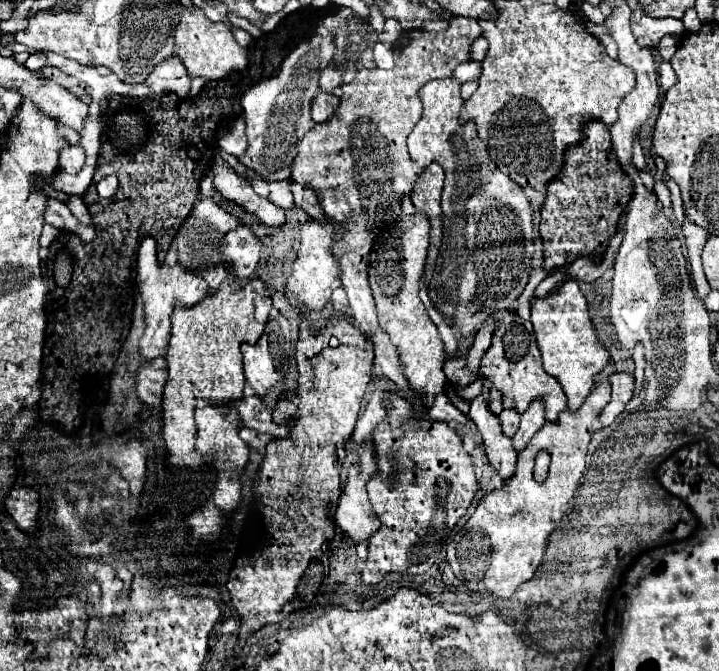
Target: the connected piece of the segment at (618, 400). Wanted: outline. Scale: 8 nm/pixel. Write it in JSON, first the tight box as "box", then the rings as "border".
{"box":[599,372,635,426],"border":[[[613,372],[609,376],[611,382],[611,402],[603,408],[599,420],[603,426],[613,424],[615,416],[625,408],[625,404],[631,400],[633,396],[633,388],[635,388],[635,376],[631,372]]]}

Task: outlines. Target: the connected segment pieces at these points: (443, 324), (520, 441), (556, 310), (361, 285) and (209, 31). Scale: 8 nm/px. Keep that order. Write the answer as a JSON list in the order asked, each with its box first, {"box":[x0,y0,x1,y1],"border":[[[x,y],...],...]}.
[{"box":[419,277,459,356],"border":[[[423,277],[420,280],[419,297],[421,298],[421,301],[423,302],[430,318],[437,326],[441,339],[444,343],[445,352],[449,356],[454,356],[459,348],[458,341],[454,335],[454,331],[449,326],[449,321],[446,321],[446,318],[442,316],[442,314],[435,308],[433,303],[431,302],[428,296],[428,289],[427,286],[425,286]]]},{"box":[513,402,545,450],"border":[[[533,402],[533,406],[529,406],[529,410],[525,410],[525,414],[521,414],[521,426],[517,430],[517,434],[513,436],[513,444],[515,450],[523,450],[525,444],[533,438],[533,434],[545,424],[545,410],[541,410],[541,402]]]},{"box":[531,282,611,412],"border":[[[561,282],[561,290],[557,294],[549,294],[549,298],[533,298],[531,300],[531,322],[537,338],[537,346],[541,350],[543,366],[547,374],[555,376],[563,386],[567,396],[567,408],[575,412],[589,390],[593,388],[593,376],[607,366],[611,354],[597,340],[589,312],[587,300],[579,290],[577,282]]]},{"box":[289,16,481,410],"border":[[[453,16],[445,32],[420,29],[400,36],[397,46],[409,64],[393,66],[391,70],[359,70],[353,82],[341,86],[343,96],[333,118],[315,124],[301,138],[299,152],[289,166],[293,180],[321,192],[325,214],[337,222],[347,222],[343,240],[333,244],[333,254],[341,266],[341,282],[347,290],[353,318],[375,344],[373,376],[387,376],[397,386],[399,396],[413,394],[413,400],[421,404],[423,410],[425,398],[409,388],[409,380],[401,370],[401,354],[397,354],[389,334],[385,334],[377,322],[375,302],[367,284],[367,260],[379,230],[399,218],[399,196],[409,194],[419,176],[419,170],[413,166],[407,152],[407,136],[423,112],[417,90],[429,80],[449,78],[457,64],[469,60],[469,46],[477,36],[481,36],[477,20],[461,16]]]},{"box":[175,6,247,80],"border":[[[201,6],[185,8],[181,14],[181,22],[175,32],[175,54],[183,60],[191,78],[203,76],[205,80],[219,80],[231,70],[243,70],[247,66],[247,50],[237,44],[233,32],[223,22],[211,22]]]}]

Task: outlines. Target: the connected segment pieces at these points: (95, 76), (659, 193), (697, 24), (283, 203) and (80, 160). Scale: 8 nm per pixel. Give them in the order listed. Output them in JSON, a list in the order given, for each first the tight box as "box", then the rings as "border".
[{"box":[47,52,151,102],"border":[[[47,52],[47,64],[57,66],[63,72],[73,74],[81,82],[89,84],[91,86],[91,98],[95,102],[97,100],[101,102],[103,98],[107,98],[107,94],[111,94],[111,96],[121,94],[121,96],[133,96],[133,98],[147,98],[151,94],[151,90],[149,90],[149,86],[145,82],[143,84],[121,82],[113,72],[109,72],[103,66],[95,66],[95,68],[93,66],[79,66],[79,62],[61,58],[61,56],[53,54],[53,52]]]},{"box":[653,176,672,208],"border":[[[653,176],[655,180],[655,194],[658,200],[663,204],[665,208],[672,207],[671,194],[668,188],[657,178],[657,176]]]},{"box":[683,10,701,32],"border":[[[685,10],[683,24],[685,24],[685,28],[687,28],[689,32],[695,32],[695,30],[699,32],[699,28],[701,28],[701,20],[699,20],[699,16],[697,16],[695,10]]]},{"box":[269,180,293,208],"border":[[[277,180],[277,182],[269,182],[269,200],[281,208],[291,208],[293,202],[293,194],[287,186],[287,180]]]},{"box":[59,145,86,174],"border":[[[70,145],[64,148],[59,156],[61,172],[77,174],[81,171],[86,160],[84,148],[81,145]]]}]

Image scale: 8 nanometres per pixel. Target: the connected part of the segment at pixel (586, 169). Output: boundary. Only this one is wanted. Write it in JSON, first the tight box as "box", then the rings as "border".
{"box":[539,118,633,270],"border":[[[595,118],[581,124],[581,134],[583,140],[565,150],[565,164],[547,184],[547,196],[541,206],[539,232],[545,246],[545,270],[571,264],[577,256],[603,254],[633,194],[633,180],[613,154],[607,126]]]}

